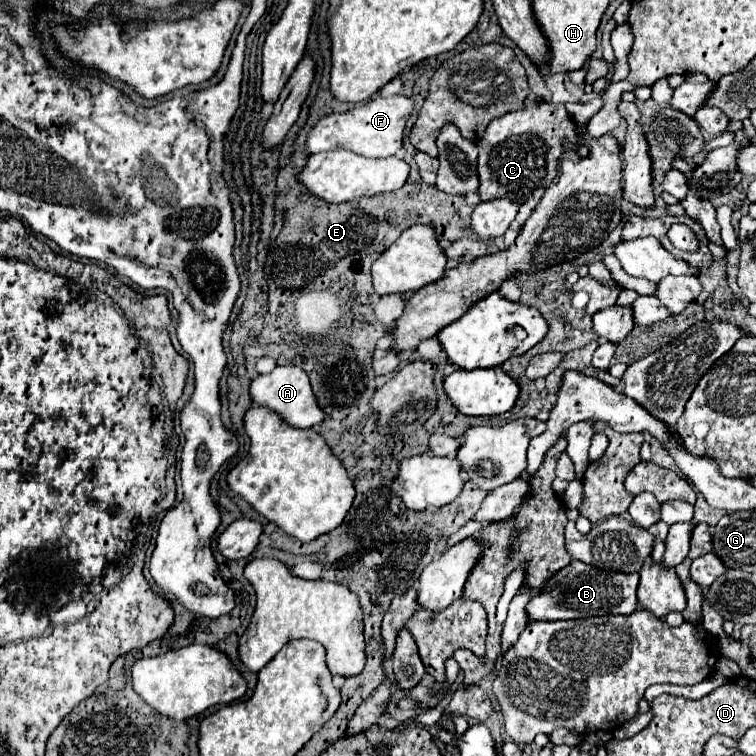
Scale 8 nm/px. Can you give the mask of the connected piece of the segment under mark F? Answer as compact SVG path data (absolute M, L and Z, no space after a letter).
M393 95L385 99L383 97L369 99L347 113L325 115L315 123L315 127L311 127L305 141L305 149L307 153L347 149L363 157L391 157L403 147L403 129L411 109L413 109L413 101L409 97Z

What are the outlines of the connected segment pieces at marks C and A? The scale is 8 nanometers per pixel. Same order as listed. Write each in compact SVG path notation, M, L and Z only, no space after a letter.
M555 103L525 105L519 111L507 113L491 121L485 135L477 141L479 199L491 201L507 197L515 203L525 203L527 199L533 197L541 201L545 189L557 175L557 165L565 151L563 145L571 145L579 157L589 155L589 147L581 141L577 125L567 113L565 105Z
M277 365L271 373L257 375L249 385L249 395L255 405L263 405L263 407L271 409L291 427L309 429L323 421L323 411L319 411L319 405L315 403L307 373L295 365L287 365L287 367Z

